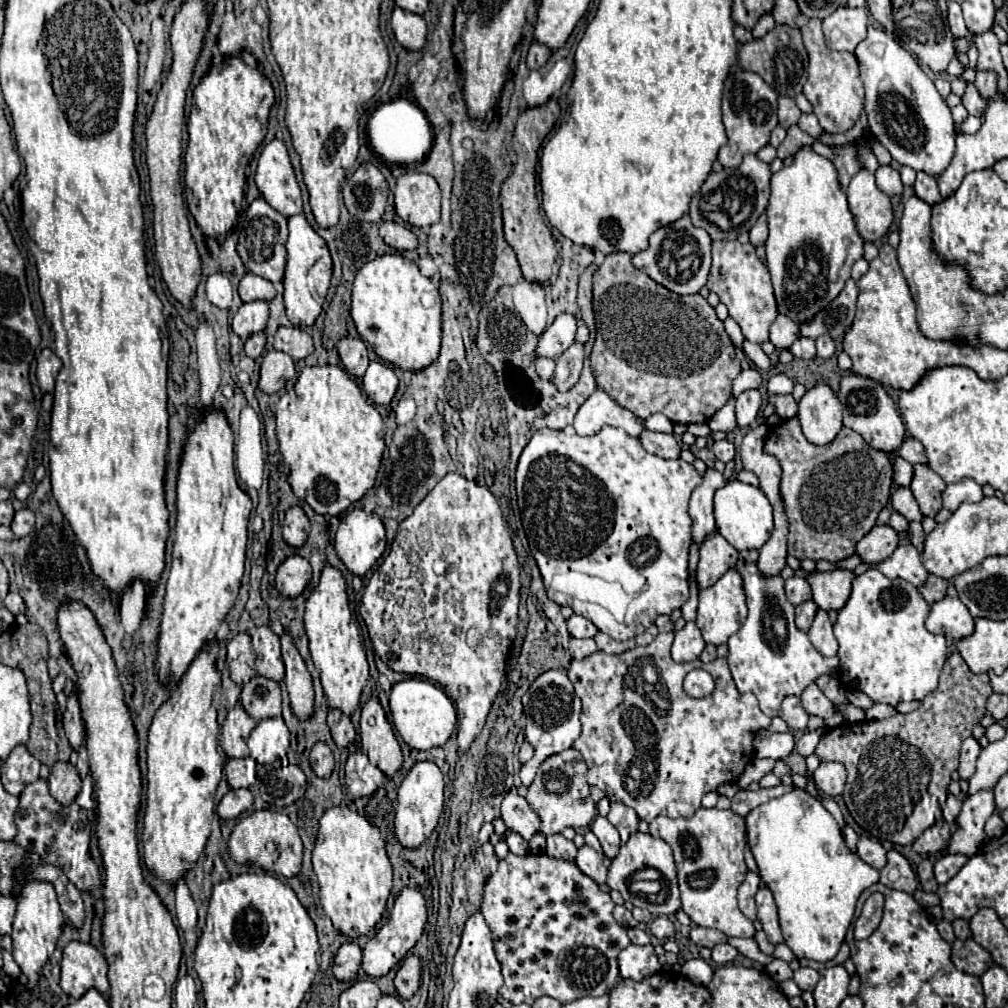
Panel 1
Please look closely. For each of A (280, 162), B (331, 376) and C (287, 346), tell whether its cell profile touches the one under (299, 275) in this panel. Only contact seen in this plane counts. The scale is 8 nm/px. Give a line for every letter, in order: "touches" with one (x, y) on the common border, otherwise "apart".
A: touches (294, 215)
B: apart
C: touches (297, 326)

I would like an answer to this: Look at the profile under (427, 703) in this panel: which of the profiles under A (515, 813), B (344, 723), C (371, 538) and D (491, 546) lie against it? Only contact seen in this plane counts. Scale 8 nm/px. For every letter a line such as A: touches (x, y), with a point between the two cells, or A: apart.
A: apart
B: apart
C: apart
D: touches (444, 692)

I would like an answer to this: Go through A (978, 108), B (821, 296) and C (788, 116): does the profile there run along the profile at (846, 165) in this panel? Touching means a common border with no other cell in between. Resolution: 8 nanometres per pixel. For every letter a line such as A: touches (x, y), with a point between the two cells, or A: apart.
A: apart
B: touches (837, 175)
C: apart

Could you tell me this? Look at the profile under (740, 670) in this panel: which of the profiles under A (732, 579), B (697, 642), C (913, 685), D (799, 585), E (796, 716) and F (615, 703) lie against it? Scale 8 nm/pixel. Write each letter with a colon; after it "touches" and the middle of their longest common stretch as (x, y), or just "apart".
A: touches (746, 603)
B: apart
C: touches (837, 666)
D: touches (787, 597)
E: touches (783, 700)
F: touches (745, 692)

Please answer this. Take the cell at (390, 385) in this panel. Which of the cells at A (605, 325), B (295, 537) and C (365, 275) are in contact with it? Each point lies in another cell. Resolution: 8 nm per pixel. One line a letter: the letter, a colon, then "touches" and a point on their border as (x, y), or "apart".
A: apart
B: apart
C: touches (387, 363)

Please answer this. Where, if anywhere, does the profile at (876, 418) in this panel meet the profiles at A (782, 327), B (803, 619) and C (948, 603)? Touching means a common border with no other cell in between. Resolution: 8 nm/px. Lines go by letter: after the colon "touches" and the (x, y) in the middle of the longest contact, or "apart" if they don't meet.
A: apart
B: apart
C: apart

